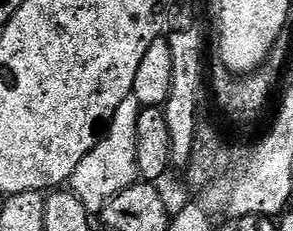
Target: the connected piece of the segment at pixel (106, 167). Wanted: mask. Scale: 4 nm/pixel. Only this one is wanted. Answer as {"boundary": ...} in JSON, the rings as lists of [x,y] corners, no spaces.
{"boundary":[[[131,95],[120,103],[120,107],[114,109],[112,119],[105,126],[104,132],[99,136],[92,151],[80,159],[74,174],[68,182],[69,192],[80,199],[80,203],[91,215],[101,214],[102,209],[120,191],[124,191],[129,185],[139,180],[138,164],[136,163],[136,119],[140,112],[140,102]]]}

